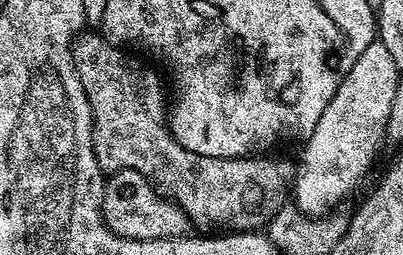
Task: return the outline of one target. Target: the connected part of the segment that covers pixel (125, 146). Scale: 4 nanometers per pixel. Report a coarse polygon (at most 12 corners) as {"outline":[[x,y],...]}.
{"outline":[[78,35],[102,172],[135,170],[209,230],[286,203],[281,160],[207,158],[171,134],[136,55]]}

